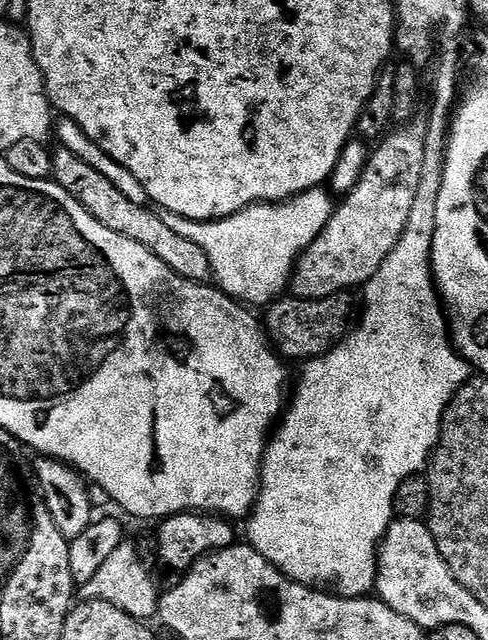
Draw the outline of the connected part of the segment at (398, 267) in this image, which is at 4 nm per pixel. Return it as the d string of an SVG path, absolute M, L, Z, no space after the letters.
M445 93L437 94L426 119L426 141L424 142L423 170L420 172L419 189L415 192L411 213L408 214L407 225L396 242L391 253L379 266L379 271L363 286L365 292L365 312L360 312L355 326L349 334L336 343L325 355L308 360L297 379L297 392L292 392L283 414L272 432L265 448L265 458L261 461L261 482L257 493L257 502L248 516L248 546L253 547L271 565L275 565L289 579L306 585L324 585L342 597L365 597L374 590L377 579L377 549L385 530L393 522L393 498L395 489L412 475L421 475L426 470L429 456L433 454L441 432L441 418L445 406L453 400L453 394L471 378L471 368L461 358L451 342L451 332L447 326L447 315L439 298L437 284L433 281L433 238L435 237L435 209L439 205L439 189L443 185L443 169L445 168L445 150L449 144L449 125L455 109L455 99Z

